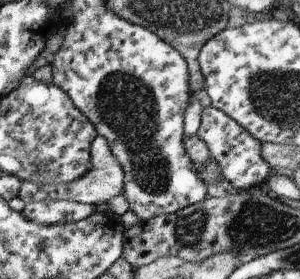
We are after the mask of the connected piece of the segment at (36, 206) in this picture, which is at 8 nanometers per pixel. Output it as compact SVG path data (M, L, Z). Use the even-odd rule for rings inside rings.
M51 199L30 202L22 213L31 222L49 226L79 222L96 211L97 205Z

